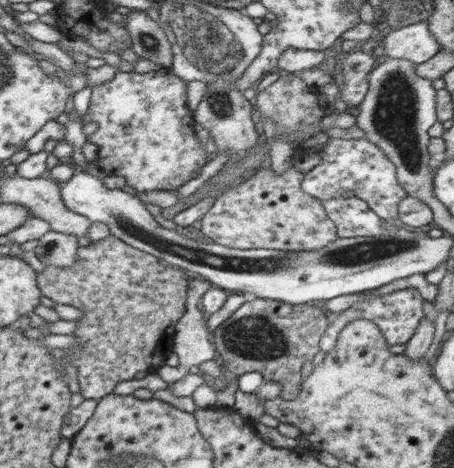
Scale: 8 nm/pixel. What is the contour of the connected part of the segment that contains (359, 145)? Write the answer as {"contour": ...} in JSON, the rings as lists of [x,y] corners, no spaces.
{"contour":[[[331,138],[321,152],[322,162],[304,174],[301,190],[318,200],[340,198],[352,193],[362,199],[381,219],[393,221],[398,216],[399,204],[405,199],[406,189],[398,183],[396,166],[374,143],[364,139]]]}

